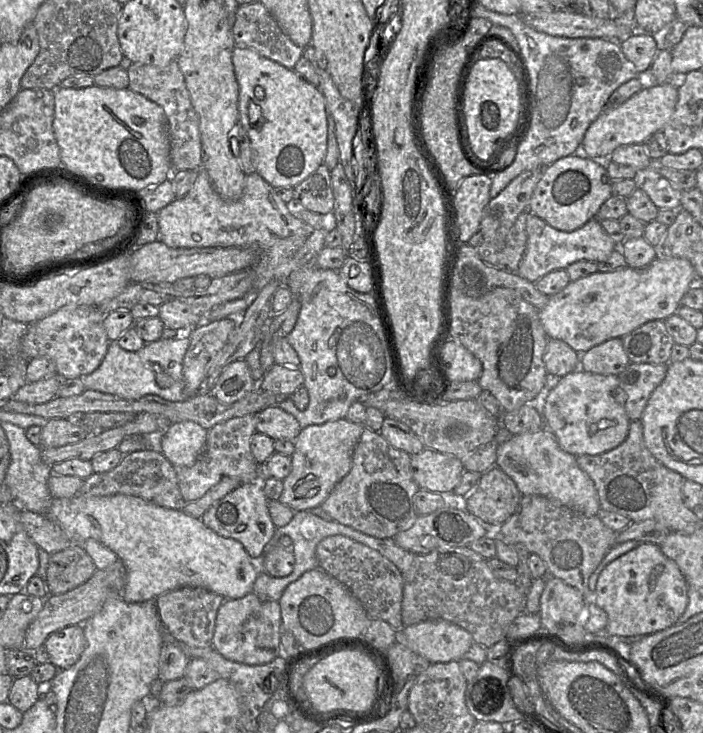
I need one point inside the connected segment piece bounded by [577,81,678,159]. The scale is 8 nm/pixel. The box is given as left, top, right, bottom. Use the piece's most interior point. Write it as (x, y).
(646, 112)

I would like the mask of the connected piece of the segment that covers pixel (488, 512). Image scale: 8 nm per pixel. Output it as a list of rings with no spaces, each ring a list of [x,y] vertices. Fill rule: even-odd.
[[[493,466],[481,474],[478,486],[464,497],[470,514],[497,528],[517,511],[522,494],[504,471]]]

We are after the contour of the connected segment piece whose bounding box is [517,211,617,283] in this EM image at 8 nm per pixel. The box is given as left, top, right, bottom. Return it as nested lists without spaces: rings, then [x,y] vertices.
[[[528,211],[526,232],[526,249],[519,263],[517,274],[533,283],[549,272],[565,270],[570,264],[576,261],[603,262],[617,248],[616,243],[603,230],[600,221],[595,217],[580,228],[565,232],[553,228],[544,220]]]

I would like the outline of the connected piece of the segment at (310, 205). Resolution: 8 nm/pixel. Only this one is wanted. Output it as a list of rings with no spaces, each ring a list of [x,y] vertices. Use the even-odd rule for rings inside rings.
[[[321,164],[309,177],[294,187],[294,199],[305,209],[320,215],[334,211],[335,199],[330,171],[325,164]]]

